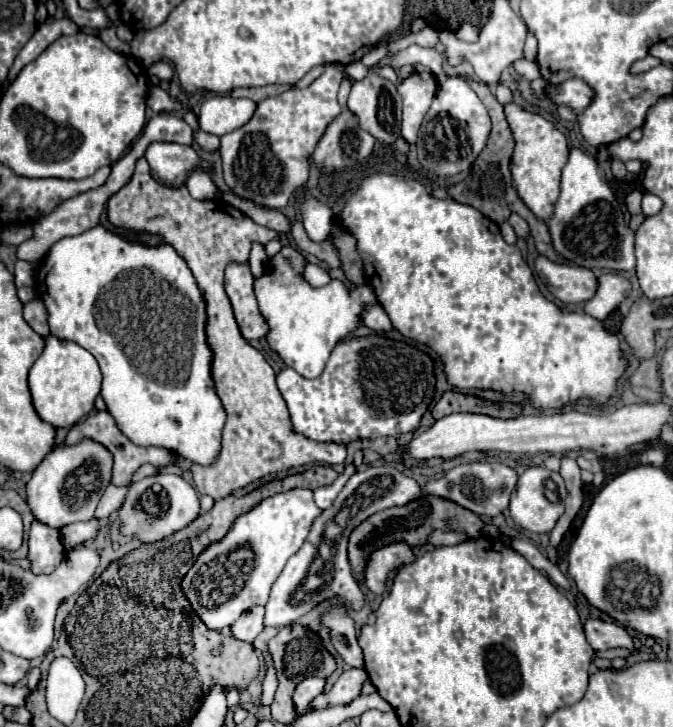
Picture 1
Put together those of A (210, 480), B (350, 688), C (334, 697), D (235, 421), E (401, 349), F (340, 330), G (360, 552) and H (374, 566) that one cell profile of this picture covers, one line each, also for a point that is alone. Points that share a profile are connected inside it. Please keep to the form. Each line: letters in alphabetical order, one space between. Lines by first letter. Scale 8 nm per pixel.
A D
B C
E
F
G
H

